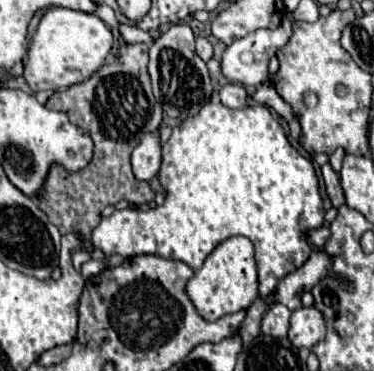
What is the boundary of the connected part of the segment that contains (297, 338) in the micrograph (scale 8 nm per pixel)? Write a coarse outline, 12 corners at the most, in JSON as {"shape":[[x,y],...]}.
{"shape":[[315,307],[291,313],[289,341],[311,349],[325,337],[325,319]]}

